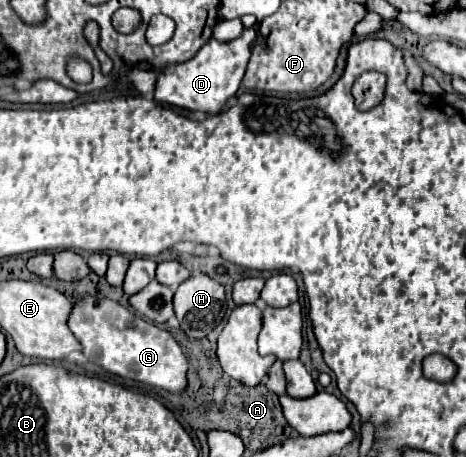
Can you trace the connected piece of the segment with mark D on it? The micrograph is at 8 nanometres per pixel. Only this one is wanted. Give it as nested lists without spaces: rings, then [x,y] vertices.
[[[254,27],[244,29],[238,39],[232,41],[216,41],[210,39],[196,55],[194,59],[182,63],[182,65],[170,65],[170,69],[162,69],[158,73],[158,83],[154,91],[154,99],[160,103],[170,103],[176,107],[184,107],[190,111],[204,111],[210,115],[220,113],[228,99],[236,95],[240,81],[244,77],[252,45],[256,41]]]

